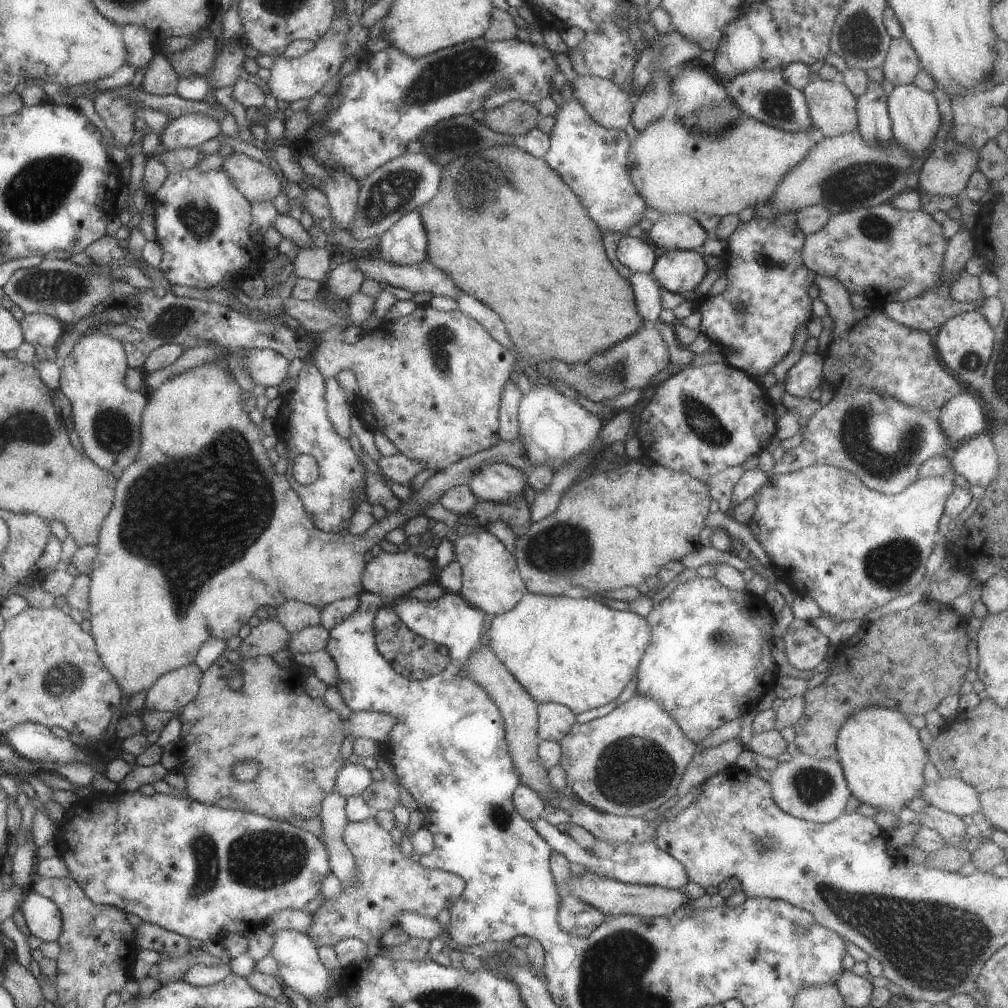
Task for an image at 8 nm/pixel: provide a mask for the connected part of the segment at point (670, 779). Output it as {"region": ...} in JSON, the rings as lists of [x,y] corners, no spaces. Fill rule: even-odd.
{"region":[[[637,692],[629,700],[615,706],[609,714],[585,724],[573,724],[558,744],[558,765],[565,771],[565,787],[590,808],[623,817],[641,817],[673,797],[687,764],[691,762],[691,756],[695,754],[695,745],[681,733],[663,706],[657,700]]]}

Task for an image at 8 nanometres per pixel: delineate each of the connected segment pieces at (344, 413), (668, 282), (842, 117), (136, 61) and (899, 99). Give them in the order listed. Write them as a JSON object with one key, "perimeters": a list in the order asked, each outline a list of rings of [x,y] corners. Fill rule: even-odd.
{"perimeters":[[[[334,378],[324,382],[325,392],[324,400],[326,403],[326,416],[331,424],[331,428],[347,441],[350,430],[350,417],[351,417],[351,406],[346,399],[345,392],[341,390],[341,386],[335,382]]],[[[673,250],[659,251],[649,274],[658,287],[683,295],[697,287],[707,270],[703,256],[695,250]]],[[[815,80],[805,84],[800,92],[806,101],[810,125],[815,126],[822,137],[833,137],[856,131],[855,97],[840,81]]],[[[123,25],[121,38],[127,52],[127,65],[133,68],[142,68],[152,60],[151,32],[143,26]]],[[[913,83],[895,86],[886,98],[886,110],[893,140],[897,140],[907,154],[923,156],[931,146],[941,122],[932,92],[923,91]]]]}

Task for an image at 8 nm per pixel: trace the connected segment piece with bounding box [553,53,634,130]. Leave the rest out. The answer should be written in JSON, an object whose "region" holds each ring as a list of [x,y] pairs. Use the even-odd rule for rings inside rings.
{"region":[[[553,53],[553,60],[559,68],[559,72],[563,74],[564,78],[570,83],[572,94],[577,98],[577,102],[583,106],[583,110],[597,126],[603,126],[607,130],[625,130],[625,127],[631,120],[631,108],[633,108],[633,101],[625,94],[619,86],[615,86],[609,80],[601,79],[593,76],[577,76],[571,69],[571,61],[569,58],[560,53]]]}

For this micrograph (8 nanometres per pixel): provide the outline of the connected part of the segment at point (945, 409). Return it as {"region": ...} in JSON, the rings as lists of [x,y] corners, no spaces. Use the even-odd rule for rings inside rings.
{"region":[[[962,389],[939,408],[937,422],[947,440],[963,442],[964,438],[969,439],[969,436],[975,436],[984,430],[982,406],[979,406],[978,401],[968,390]]]}

